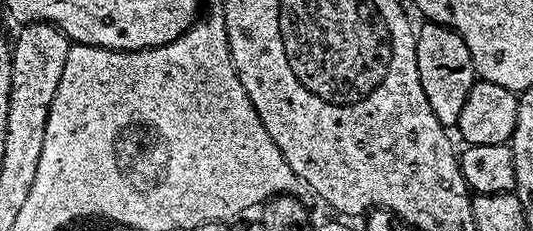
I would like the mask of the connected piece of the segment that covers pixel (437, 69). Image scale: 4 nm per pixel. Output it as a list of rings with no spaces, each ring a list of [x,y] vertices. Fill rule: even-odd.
[[[423,22],[416,31],[416,65],[420,69],[420,85],[424,85],[424,97],[428,97],[428,105],[432,105],[432,113],[436,113],[436,121],[440,121],[448,129],[457,128],[460,121],[460,109],[464,109],[464,100],[472,85],[476,82],[472,53],[468,53],[468,45],[451,27],[439,23]]]

